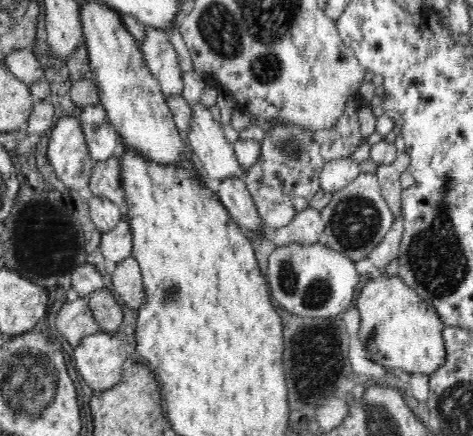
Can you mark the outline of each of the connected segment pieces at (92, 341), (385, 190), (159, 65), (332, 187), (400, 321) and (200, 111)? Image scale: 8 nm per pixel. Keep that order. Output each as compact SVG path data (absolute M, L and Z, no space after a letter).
M102 330L82 337L80 344L74 347L74 356L76 359L76 368L80 376L94 390L94 393L108 390L117 382L120 382L123 375L124 361L128 357L122 345L122 340L114 334Z
M402 145L400 146L400 149L403 150L403 153L397 156L396 160L393 163L387 165L379 165L375 173L377 179L379 180L381 195L385 198L385 201L388 203L388 206L390 207L390 210L393 212L393 215L395 217L402 215L402 209L401 209L402 188L400 187L400 174L402 174L402 172L404 172L404 170L407 169L409 163L408 155L406 155L406 152L404 152L404 148Z
M147 26L145 30L146 38L140 44L140 50L152 77L159 83L164 98L167 100L168 97L182 94L184 73L180 71L178 55L169 34Z
M350 157L332 160L322 166L319 174L321 188L334 193L348 186L360 174L358 162Z
M383 271L381 276L370 279L354 300L354 306L358 308L361 316L358 338L367 348L369 357L380 366L390 370L404 370L408 374L419 372L430 375L436 373L446 362L446 345L443 337L445 325L434 307L409 288L399 275L388 277Z
M197 103L191 106L191 121L186 136L186 143L192 154L200 162L200 170L212 180L224 180L230 177L244 177L233 149L228 143L221 123L214 121L209 106Z

